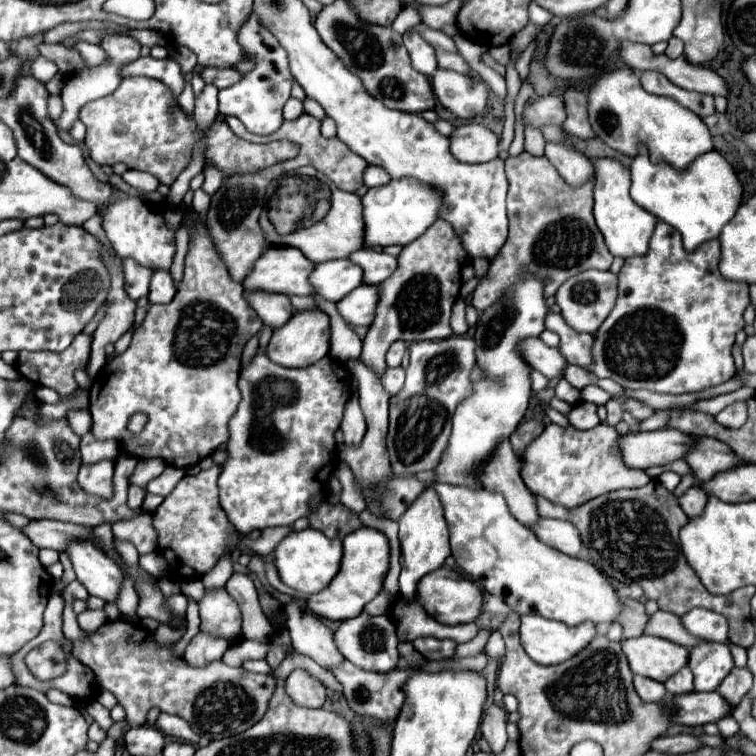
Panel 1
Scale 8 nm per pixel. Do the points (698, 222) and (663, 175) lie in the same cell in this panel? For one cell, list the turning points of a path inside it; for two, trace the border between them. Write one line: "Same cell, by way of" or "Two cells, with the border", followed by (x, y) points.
Same cell, by way of (659, 191)

